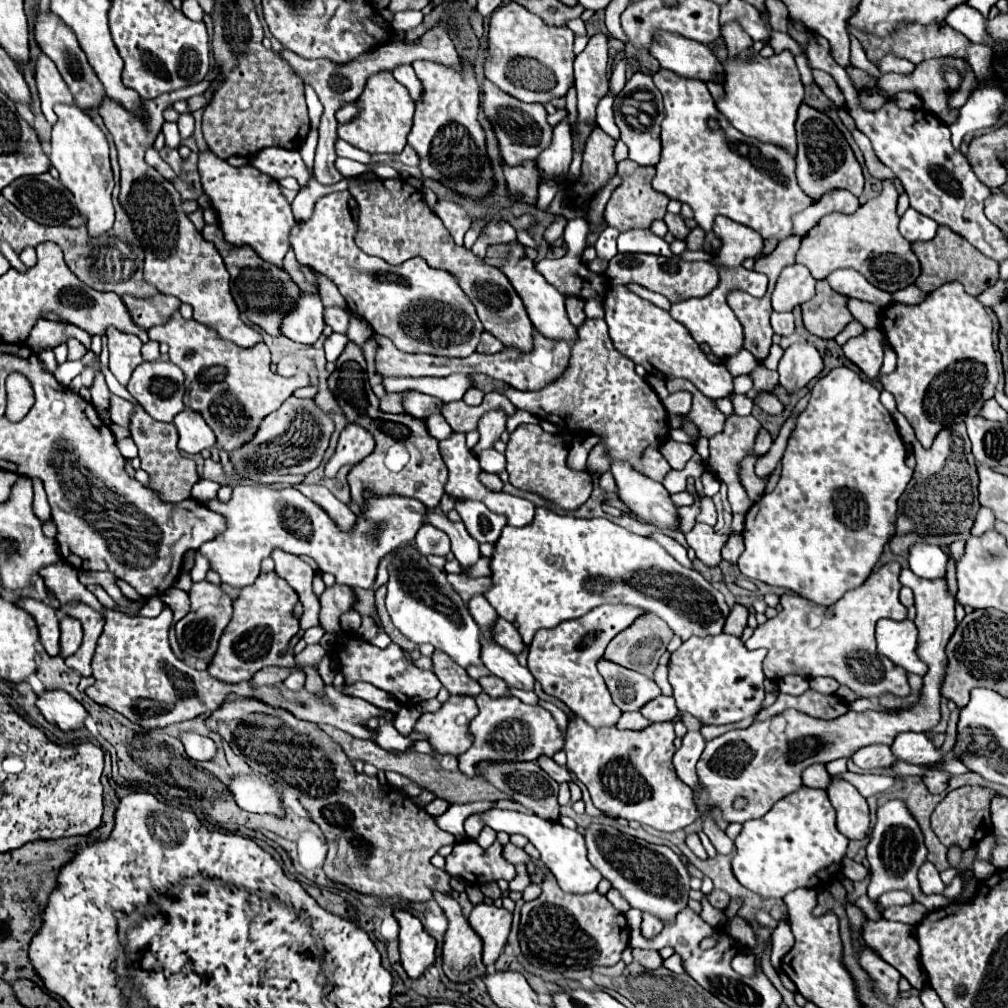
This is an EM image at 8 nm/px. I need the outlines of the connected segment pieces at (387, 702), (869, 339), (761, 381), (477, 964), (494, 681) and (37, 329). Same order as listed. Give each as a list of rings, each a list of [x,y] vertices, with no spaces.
[[[366,682],[344,686],[344,694],[348,694],[348,696],[356,696],[356,698],[362,698],[362,700],[366,700],[366,702],[378,706],[378,708],[390,710],[390,712],[398,712],[400,706],[402,706],[402,704],[400,704],[396,698],[392,698],[388,692],[378,690],[376,686],[366,684]]]
[[[880,328],[864,330],[860,336],[850,338],[842,350],[850,362],[854,362],[870,380],[878,376],[878,370],[882,366],[884,356],[884,336]]]
[[[758,366],[754,372],[752,372],[752,378],[754,378],[754,388],[748,392],[750,398],[754,398],[758,392],[762,390],[772,390],[774,384],[778,384],[778,374],[776,372],[770,372],[762,366]]]
[[[438,894],[434,900],[442,906],[448,918],[448,930],[442,946],[444,974],[452,982],[470,982],[486,976],[486,966],[482,962],[482,938],[478,938],[468,920],[462,916],[458,902],[446,894]]]
[[[484,676],[478,680],[478,684],[482,686],[482,690],[488,696],[494,696],[494,698],[502,698],[502,696],[510,694],[510,688],[506,686],[506,682],[498,680],[498,676]]]
[[[40,318],[36,322],[30,336],[26,338],[26,344],[32,350],[42,352],[44,348],[56,348],[60,342],[66,342],[68,338],[76,338],[86,348],[90,348],[90,334],[86,330],[82,330],[70,322],[54,322],[54,320],[46,320],[46,318]]]

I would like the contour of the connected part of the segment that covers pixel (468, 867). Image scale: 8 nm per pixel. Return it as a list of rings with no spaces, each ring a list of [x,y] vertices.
[[[462,840],[454,844],[450,856],[446,856],[444,870],[450,876],[458,876],[468,884],[486,884],[496,880],[512,880],[514,866],[504,860],[502,846],[494,842],[490,848],[480,848],[476,840]]]

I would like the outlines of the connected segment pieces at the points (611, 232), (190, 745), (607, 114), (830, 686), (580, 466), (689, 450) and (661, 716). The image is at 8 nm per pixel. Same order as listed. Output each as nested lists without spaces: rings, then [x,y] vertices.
[[[610,226],[600,232],[600,236],[598,236],[596,244],[594,244],[598,258],[610,260],[610,258],[618,252],[618,250],[616,250],[616,238],[618,238],[618,234],[620,234],[620,232],[618,232],[616,228],[610,228]]]
[[[184,732],[180,736],[180,740],[186,748],[186,754],[192,760],[212,760],[218,752],[218,744],[208,736],[200,736],[200,734],[194,734],[194,732]]]
[[[606,94],[606,96],[602,98],[602,102],[598,104],[596,124],[598,124],[606,134],[610,134],[614,140],[618,140],[618,138],[620,138],[620,130],[618,130],[618,126],[616,126],[616,122],[614,122],[612,104],[614,104],[614,96],[612,96],[612,94]]]
[[[810,678],[810,688],[820,694],[834,694],[838,690],[838,684],[834,678]]]
[[[598,436],[574,438],[572,448],[568,452],[568,466],[572,470],[586,470],[586,458],[588,458],[588,452],[594,444],[598,444]]]
[[[666,440],[666,444],[662,444],[662,454],[666,456],[668,464],[674,470],[682,470],[686,466],[686,462],[692,458],[694,454],[694,446],[692,444],[684,444],[684,442],[674,442],[674,440]]]
[[[658,696],[640,708],[640,714],[650,722],[666,722],[678,716],[678,708],[672,696]]]

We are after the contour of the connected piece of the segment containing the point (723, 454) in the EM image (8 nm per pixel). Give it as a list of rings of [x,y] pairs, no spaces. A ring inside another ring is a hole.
[[[748,414],[748,416],[730,415],[726,419],[723,430],[710,440],[710,456],[706,460],[706,470],[728,486],[728,498],[730,498],[730,506],[732,506],[734,514],[746,514],[750,510],[750,506],[754,504],[748,498],[748,494],[740,482],[740,462],[746,456],[750,456],[752,444],[756,440],[756,434],[760,432],[760,428],[762,428],[760,422],[752,414]]]

